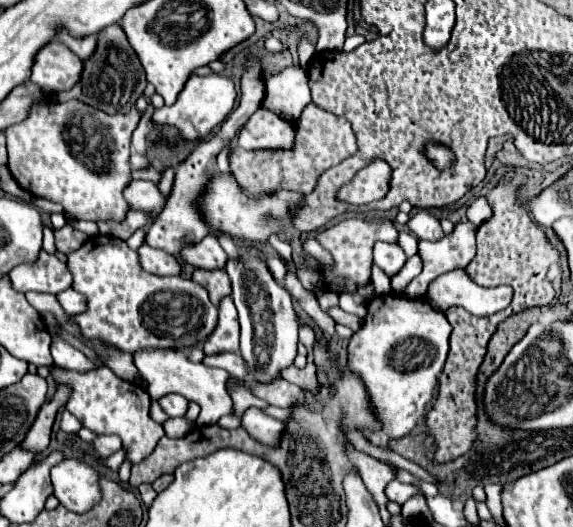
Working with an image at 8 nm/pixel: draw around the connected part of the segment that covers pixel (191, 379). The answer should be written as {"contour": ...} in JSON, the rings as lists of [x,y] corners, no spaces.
{"contour":[[[139,350],[133,354],[133,362],[139,374],[149,382],[147,392],[151,400],[159,400],[169,392],[177,392],[189,402],[199,404],[201,414],[197,426],[213,426],[221,416],[233,414],[233,402],[225,390],[225,380],[229,378],[229,372],[207,368],[203,364],[193,364],[187,360],[187,354],[183,350]]]}

